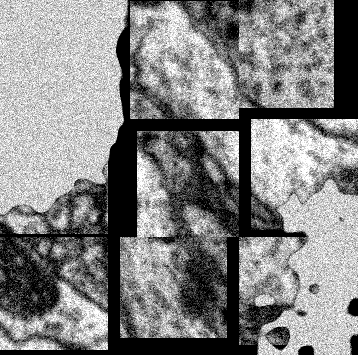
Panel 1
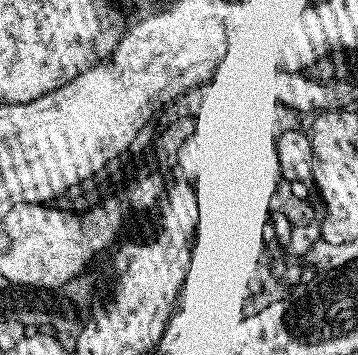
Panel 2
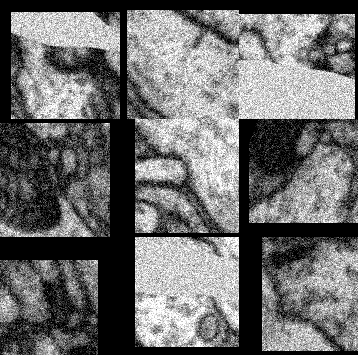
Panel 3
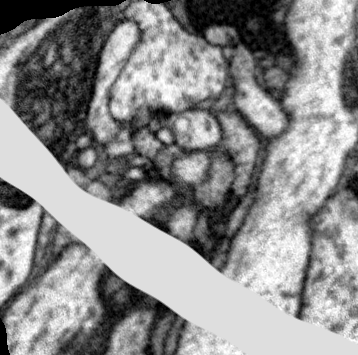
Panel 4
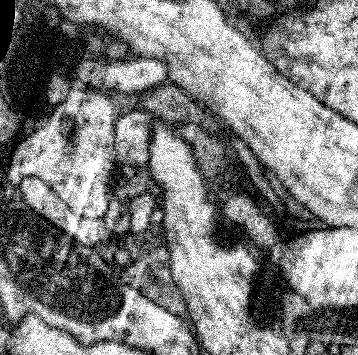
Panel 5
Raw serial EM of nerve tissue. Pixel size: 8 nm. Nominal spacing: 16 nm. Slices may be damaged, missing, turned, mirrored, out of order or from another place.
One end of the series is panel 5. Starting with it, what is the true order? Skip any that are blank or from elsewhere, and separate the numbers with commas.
5, 1, 2, 4, 3

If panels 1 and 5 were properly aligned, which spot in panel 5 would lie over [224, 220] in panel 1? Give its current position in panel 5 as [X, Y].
[257, 201]

